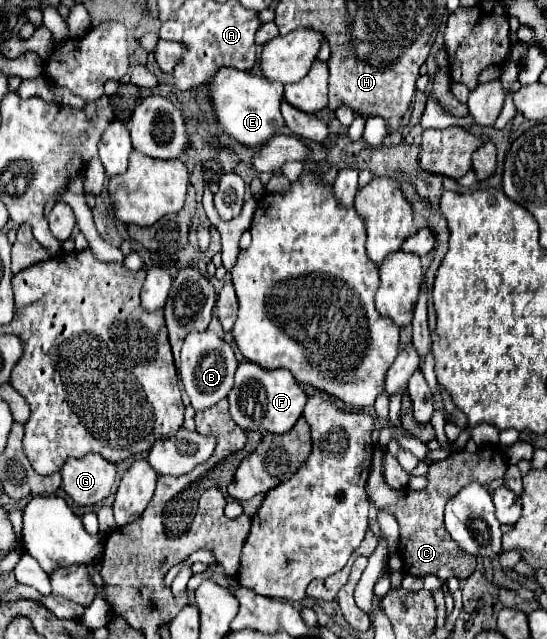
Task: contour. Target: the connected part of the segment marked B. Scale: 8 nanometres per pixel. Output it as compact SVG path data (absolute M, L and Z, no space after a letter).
M206 330L206 332L190 332L184 338L182 344L182 354L180 354L180 380L184 384L186 394L190 396L192 408L194 410L204 410L204 408L212 408L216 406L222 398L228 396L228 392L232 390L232 376L238 368L238 360L234 356L232 346L222 340L220 336L216 336L214 332Z

